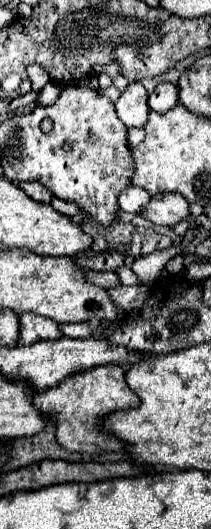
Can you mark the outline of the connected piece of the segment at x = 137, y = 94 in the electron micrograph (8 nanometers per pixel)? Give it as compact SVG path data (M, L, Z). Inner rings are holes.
M131 82L127 90L117 100L117 114L127 128L145 128L149 106L147 106L147 90L139 82Z

